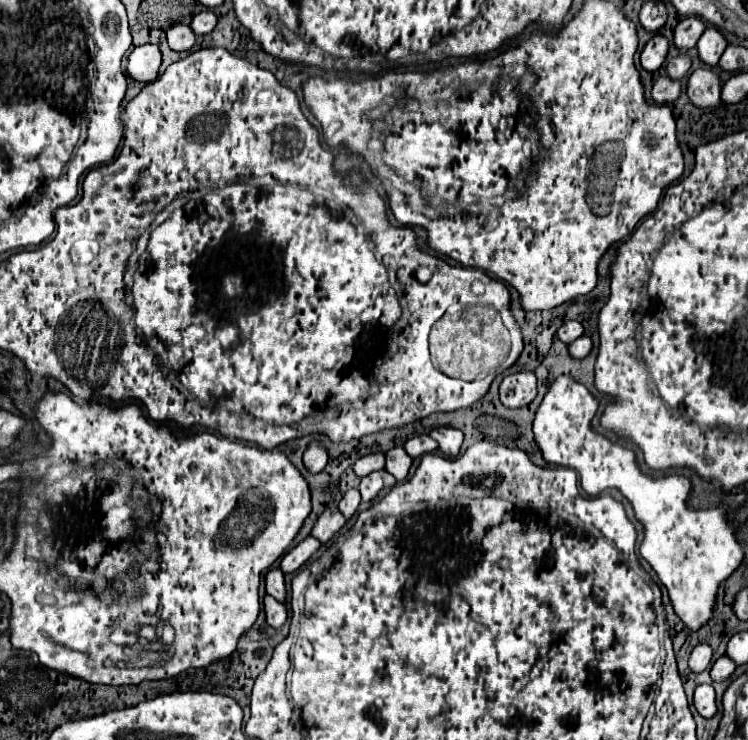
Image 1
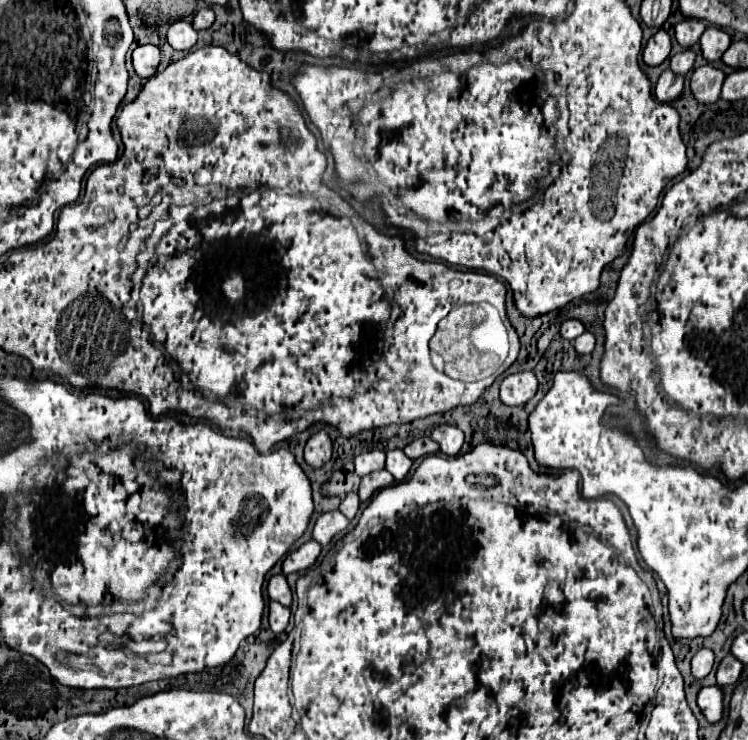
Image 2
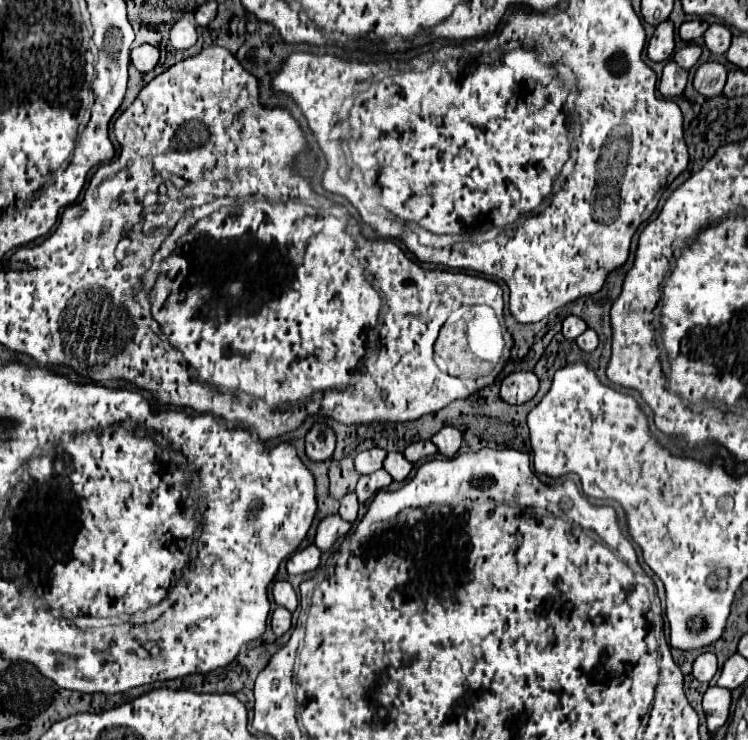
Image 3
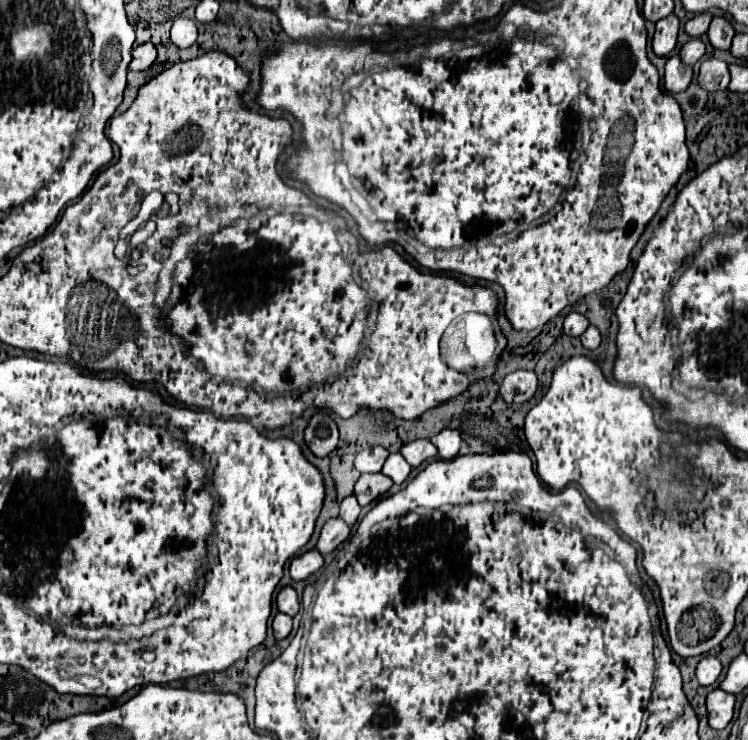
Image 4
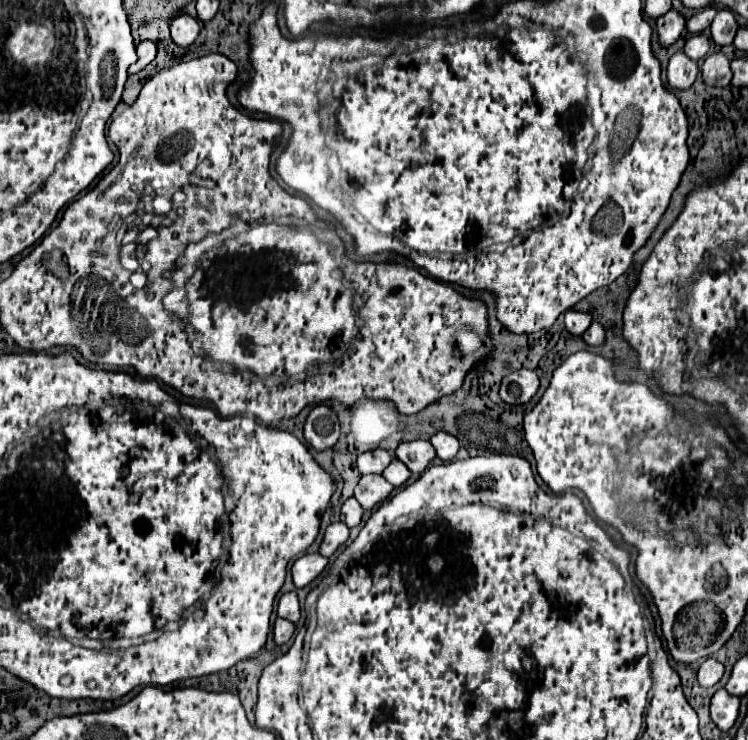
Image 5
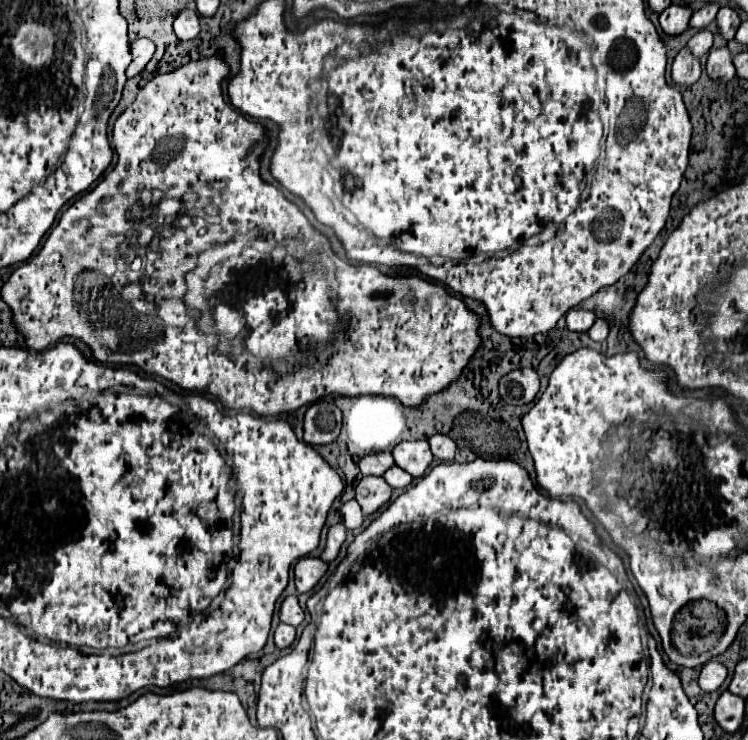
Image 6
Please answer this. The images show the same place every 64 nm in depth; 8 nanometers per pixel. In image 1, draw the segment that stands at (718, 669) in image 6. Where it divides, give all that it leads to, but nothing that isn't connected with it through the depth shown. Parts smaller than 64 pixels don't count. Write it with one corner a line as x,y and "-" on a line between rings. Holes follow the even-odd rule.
702,642
702,644
694,646
694,650
692,650
692,654
690,654
690,660
688,660
690,670
692,670
694,674
698,674
698,672
706,670
706,668
710,666
712,654
714,654
714,652
712,652
712,646
710,646
710,644
706,644
706,642

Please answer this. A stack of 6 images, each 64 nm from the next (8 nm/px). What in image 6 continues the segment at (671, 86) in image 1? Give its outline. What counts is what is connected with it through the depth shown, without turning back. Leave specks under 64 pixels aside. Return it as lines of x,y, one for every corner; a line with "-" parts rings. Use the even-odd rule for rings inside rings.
682,48
682,50
676,54
674,62
672,62
670,74
672,74
674,84
690,86
690,84
694,84
694,82
700,78
700,74
702,74
700,60
694,58
688,48

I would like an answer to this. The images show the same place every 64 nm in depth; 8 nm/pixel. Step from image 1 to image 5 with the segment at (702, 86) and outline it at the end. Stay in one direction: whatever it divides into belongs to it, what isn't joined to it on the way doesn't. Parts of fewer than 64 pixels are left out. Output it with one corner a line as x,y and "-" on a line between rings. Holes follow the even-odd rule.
712,54
702,64
702,80
706,86
728,86
732,80
730,60
724,54

